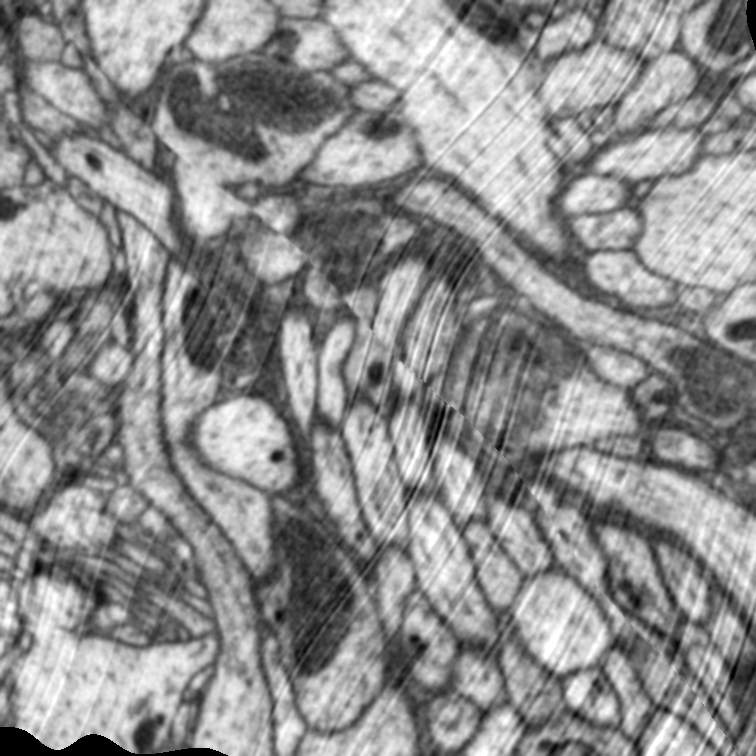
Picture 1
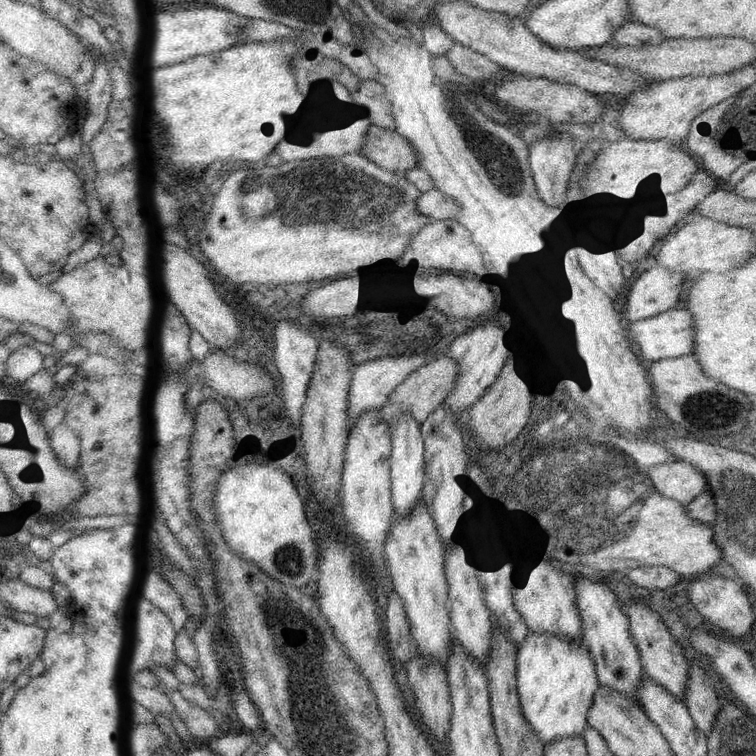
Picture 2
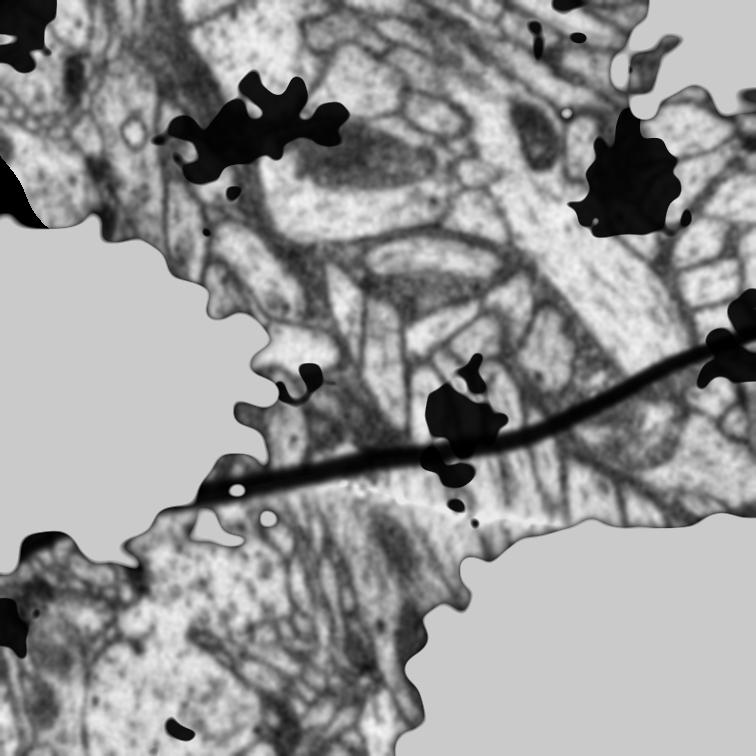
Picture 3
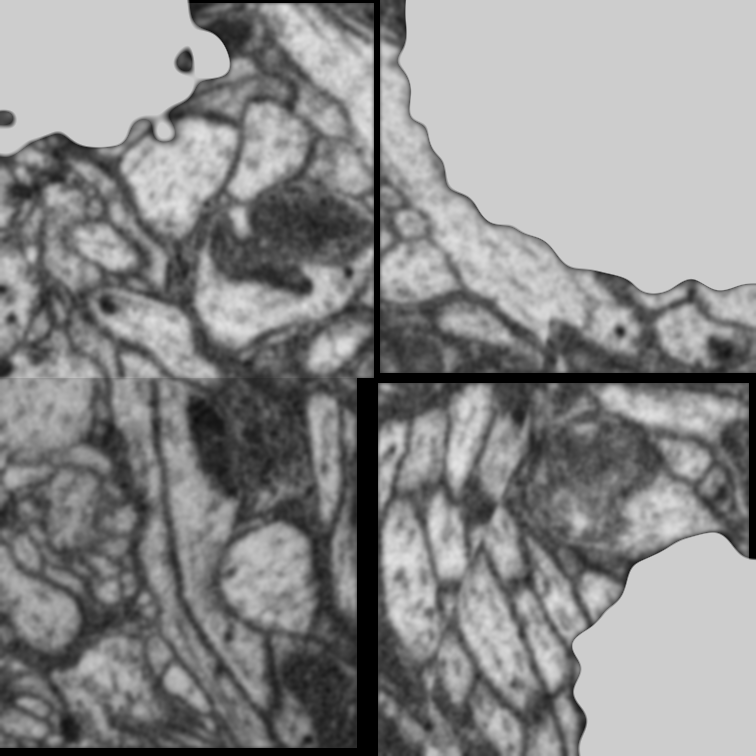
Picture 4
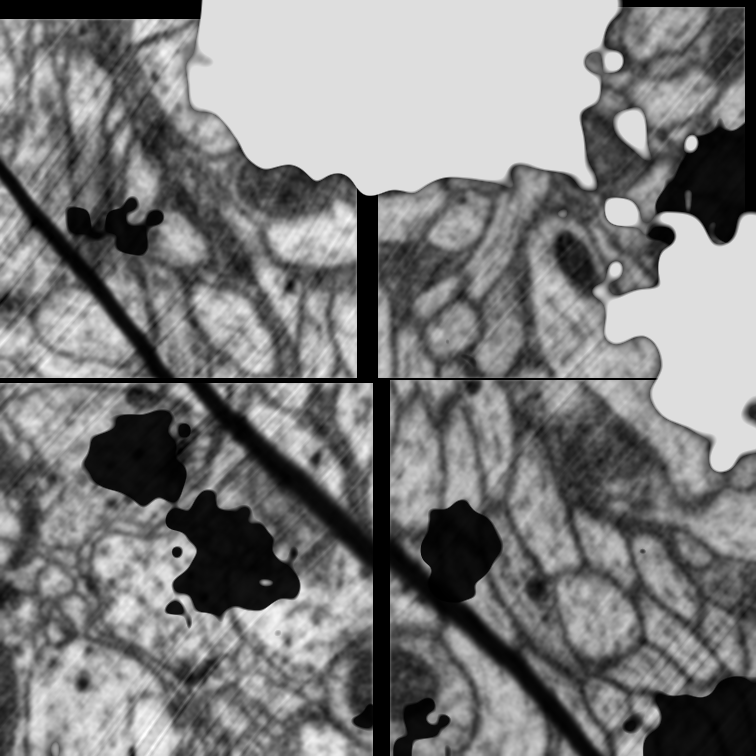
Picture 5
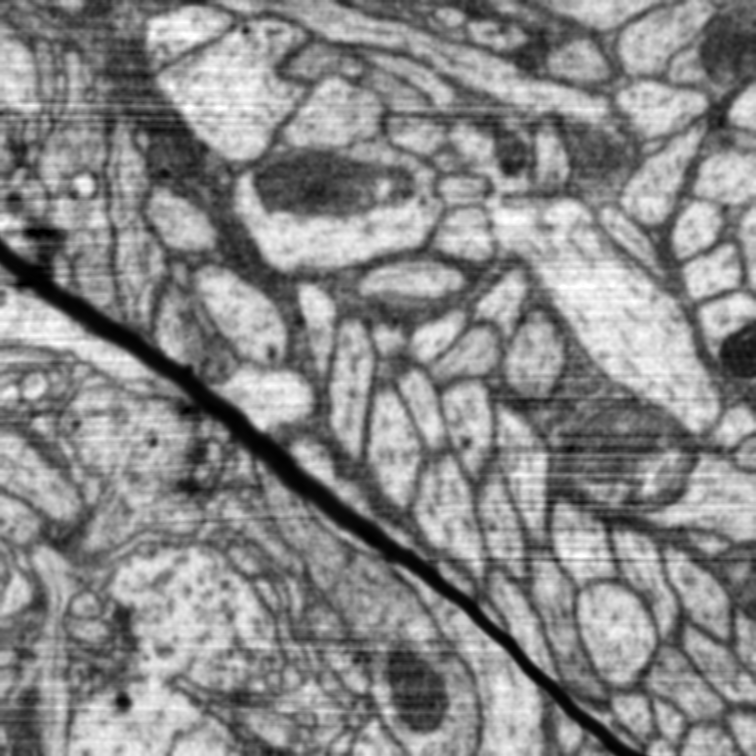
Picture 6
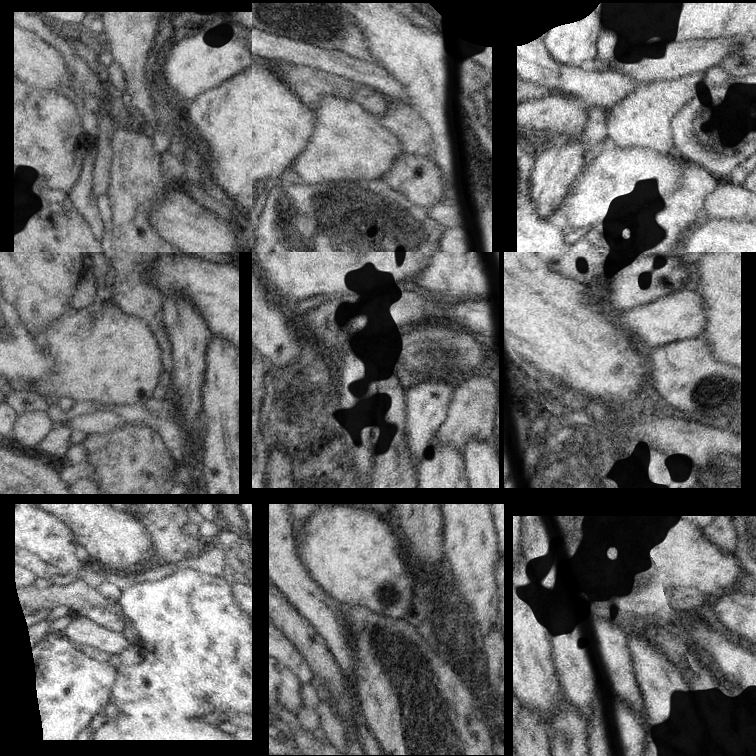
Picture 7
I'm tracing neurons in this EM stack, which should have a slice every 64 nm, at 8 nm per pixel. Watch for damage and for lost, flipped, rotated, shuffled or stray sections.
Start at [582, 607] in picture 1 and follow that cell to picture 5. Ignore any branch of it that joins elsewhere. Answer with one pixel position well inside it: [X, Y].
[601, 620]

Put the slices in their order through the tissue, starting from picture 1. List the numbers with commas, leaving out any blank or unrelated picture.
1, 4, 7, 2, 3, 6, 5

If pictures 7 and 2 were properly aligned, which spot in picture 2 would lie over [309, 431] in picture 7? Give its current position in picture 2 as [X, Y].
[245, 402]

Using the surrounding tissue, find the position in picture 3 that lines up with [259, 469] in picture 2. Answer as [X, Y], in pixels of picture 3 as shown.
[332, 443]

